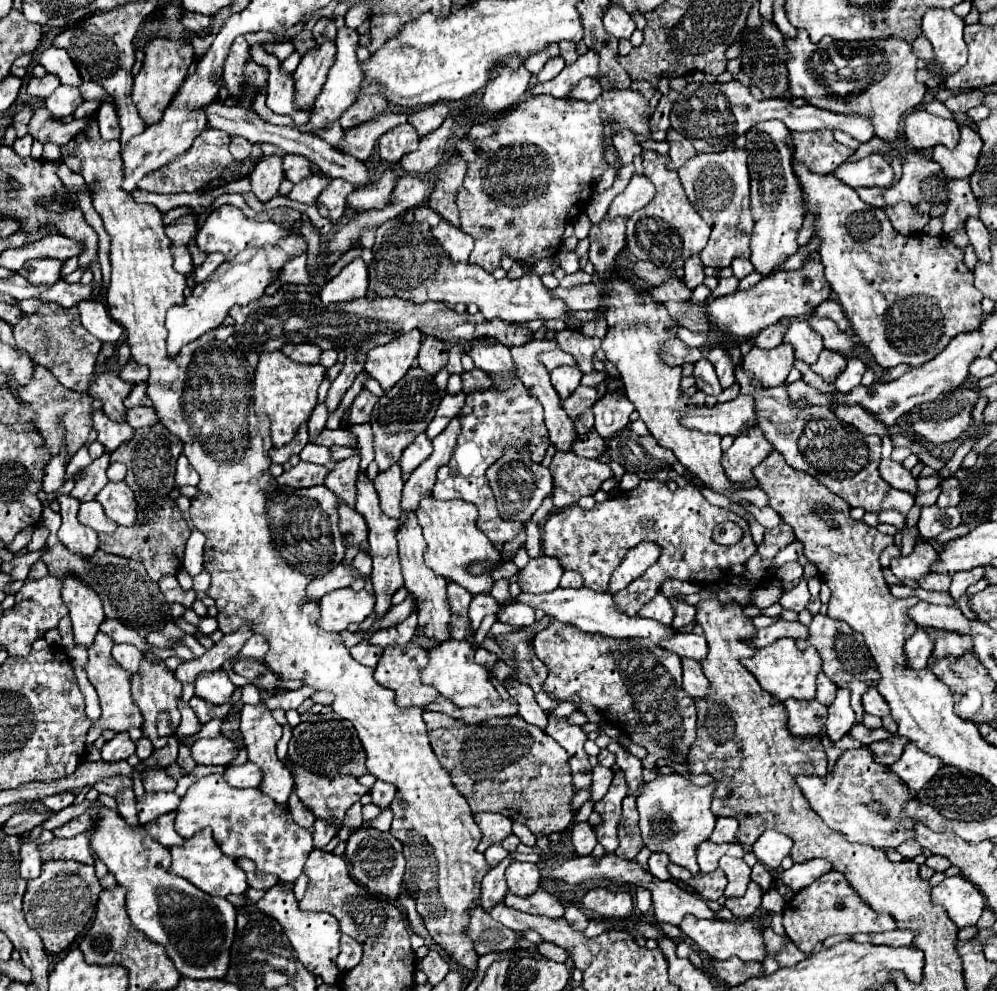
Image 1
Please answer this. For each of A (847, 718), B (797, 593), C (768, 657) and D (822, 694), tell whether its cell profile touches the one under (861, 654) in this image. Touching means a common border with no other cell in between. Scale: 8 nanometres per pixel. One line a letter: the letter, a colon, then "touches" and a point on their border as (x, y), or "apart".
A: touches (850, 702)
B: apart
C: touches (819, 656)
D: touches (829, 678)

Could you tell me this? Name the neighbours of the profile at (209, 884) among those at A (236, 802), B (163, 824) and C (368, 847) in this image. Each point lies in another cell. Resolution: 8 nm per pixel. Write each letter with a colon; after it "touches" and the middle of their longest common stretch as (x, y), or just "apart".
A: touches (214, 841)
B: touches (177, 845)
C: apart

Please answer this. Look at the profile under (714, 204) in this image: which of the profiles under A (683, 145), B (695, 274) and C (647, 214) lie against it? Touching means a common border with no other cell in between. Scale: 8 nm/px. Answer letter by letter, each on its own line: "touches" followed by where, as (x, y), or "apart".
A: touches (687, 161)
B: touches (701, 260)
C: touches (696, 209)

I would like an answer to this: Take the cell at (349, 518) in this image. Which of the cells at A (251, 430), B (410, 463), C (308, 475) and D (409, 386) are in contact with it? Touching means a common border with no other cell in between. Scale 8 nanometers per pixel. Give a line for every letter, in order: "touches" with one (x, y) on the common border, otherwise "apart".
A: touches (340, 524)
B: apart
C: apart
D: apart

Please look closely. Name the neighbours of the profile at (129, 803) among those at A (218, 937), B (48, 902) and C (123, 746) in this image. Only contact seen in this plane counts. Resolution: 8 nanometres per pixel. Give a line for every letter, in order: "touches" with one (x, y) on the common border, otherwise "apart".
A: touches (125, 821)
B: apart
C: apart

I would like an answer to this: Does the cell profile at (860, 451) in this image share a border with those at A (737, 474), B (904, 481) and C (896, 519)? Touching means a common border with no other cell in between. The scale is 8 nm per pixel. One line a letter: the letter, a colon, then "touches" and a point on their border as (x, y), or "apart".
A: touches (765, 437)
B: touches (891, 484)
C: touches (893, 510)

